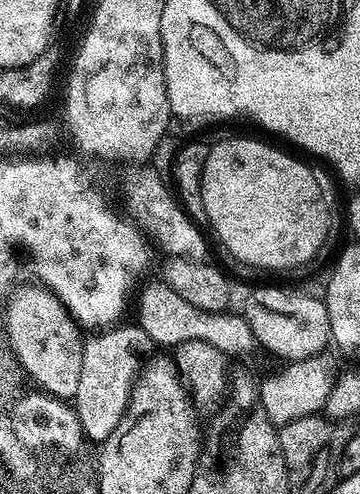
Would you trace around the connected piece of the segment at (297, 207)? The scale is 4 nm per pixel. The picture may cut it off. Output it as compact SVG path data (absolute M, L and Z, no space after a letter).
M223 139L219 144L211 147L203 170L203 200L205 201L203 214L206 222L211 222L211 227L215 230L216 237L223 242L224 249L237 262L244 263L247 267L260 267L263 271L291 271L294 267L303 267L322 249L323 242L327 239L327 203L323 200L323 191L319 188L318 177L301 160L294 159L293 156L286 155L285 152L278 151L277 148L270 147L259 139Z

